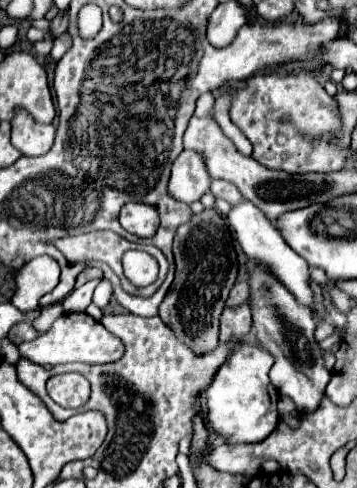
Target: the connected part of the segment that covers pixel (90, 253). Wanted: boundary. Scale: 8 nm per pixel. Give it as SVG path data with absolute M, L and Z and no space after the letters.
M99 230L99 232L87 232L81 236L67 236L67 238L59 238L55 242L51 242L59 252L65 254L65 258L69 262L89 262L89 260L99 260L105 262L119 278L121 278L121 286L127 294L131 296L149 296L157 290L157 286L163 284L163 280L157 280L155 284L151 284L149 288L135 288L125 274L121 272L121 264L119 258L133 248L139 250L147 250L147 246L143 244L133 244L125 238L121 238L115 232L109 230Z

